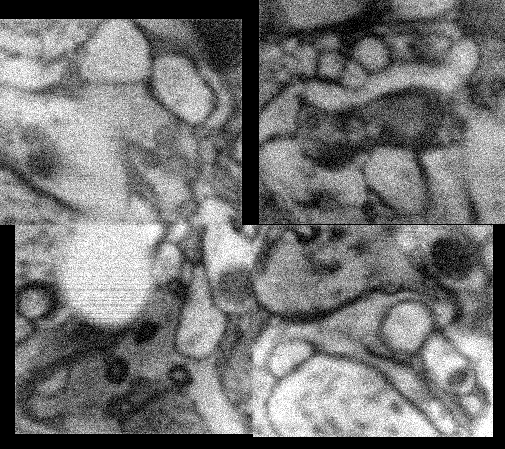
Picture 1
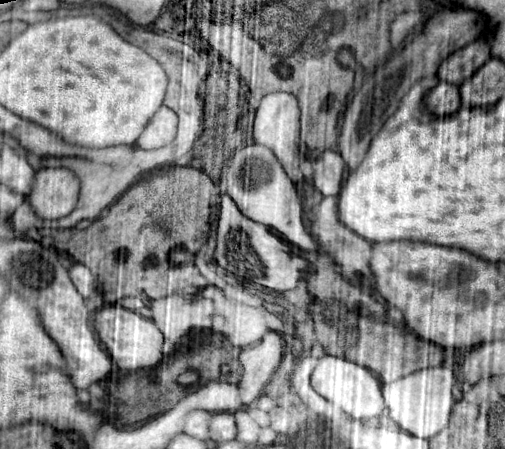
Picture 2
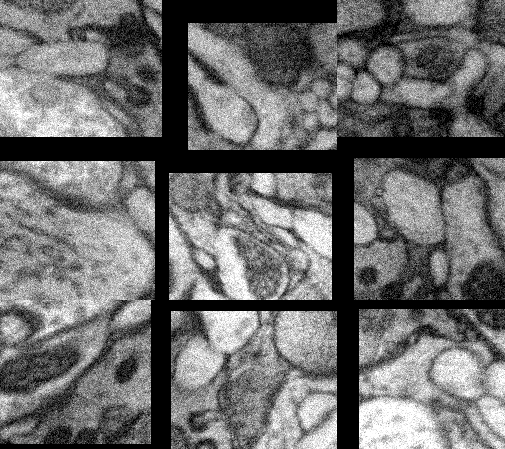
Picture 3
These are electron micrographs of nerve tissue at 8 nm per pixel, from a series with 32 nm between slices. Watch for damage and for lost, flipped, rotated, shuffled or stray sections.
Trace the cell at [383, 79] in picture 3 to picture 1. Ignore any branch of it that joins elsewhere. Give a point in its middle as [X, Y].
[370, 50]

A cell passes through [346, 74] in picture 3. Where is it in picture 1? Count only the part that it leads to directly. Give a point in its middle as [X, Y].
[330, 66]

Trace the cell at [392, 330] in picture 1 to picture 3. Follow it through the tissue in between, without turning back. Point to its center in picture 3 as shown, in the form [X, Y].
[458, 372]

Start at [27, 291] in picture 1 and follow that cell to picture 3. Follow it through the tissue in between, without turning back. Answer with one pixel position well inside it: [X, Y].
[15, 329]

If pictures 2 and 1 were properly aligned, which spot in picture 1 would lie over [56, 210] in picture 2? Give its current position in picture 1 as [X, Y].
[412, 310]

